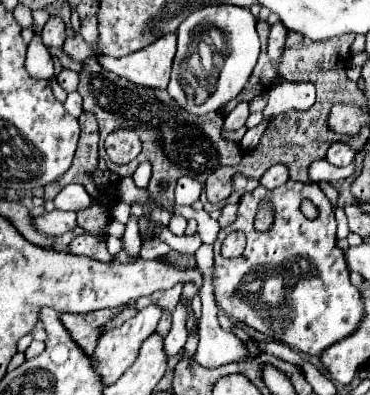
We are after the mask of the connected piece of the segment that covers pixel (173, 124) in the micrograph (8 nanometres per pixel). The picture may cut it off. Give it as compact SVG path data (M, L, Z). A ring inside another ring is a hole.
M79 85L79 95L83 97L83 109L91 111L97 117L99 123L99 159L107 161L107 169L113 171L119 177L131 177L137 169L139 163L149 161L153 165L153 175L151 175L151 185L149 185L149 195L155 199L155 203L173 213L174 188L177 179L181 175L191 175L193 171L199 169L199 173L207 173L207 167L225 167L225 165L237 165L243 157L241 147L237 143L225 141L221 137L221 127L223 127L223 117L219 113L207 113L207 115L191 115L183 111L167 93L167 89L151 89L143 85ZM117 129L135 129L139 131L139 137L143 141L143 151L139 153L137 159L133 159L125 167L111 165L105 149L103 149L103 139L105 135L117 131ZM165 179L169 181L169 189L165 195L159 195L157 183Z

